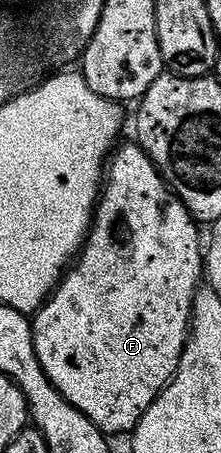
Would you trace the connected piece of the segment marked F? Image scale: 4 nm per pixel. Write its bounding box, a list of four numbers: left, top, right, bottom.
[33,144,204,435]

